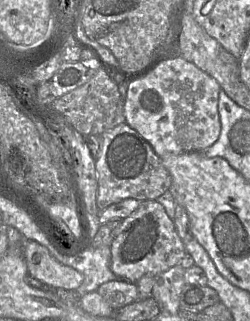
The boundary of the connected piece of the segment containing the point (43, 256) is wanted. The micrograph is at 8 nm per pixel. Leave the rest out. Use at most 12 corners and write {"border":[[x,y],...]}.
{"border":[[24,240],[28,274],[52,289],[76,291],[83,274]]}

